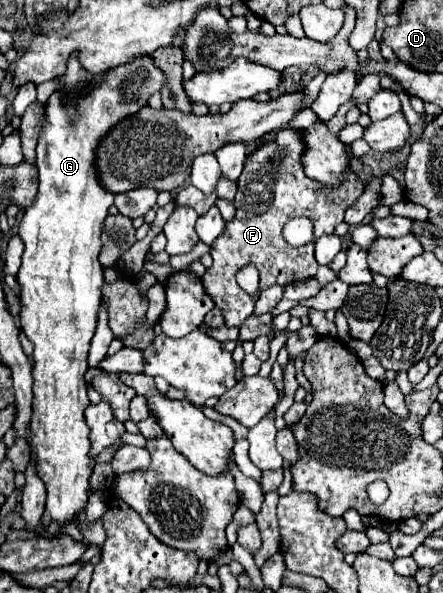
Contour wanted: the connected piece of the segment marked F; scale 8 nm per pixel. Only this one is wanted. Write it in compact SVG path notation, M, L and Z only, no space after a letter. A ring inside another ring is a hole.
M279 129L275 131L273 141L261 143L245 159L245 169L237 181L239 191L235 197L235 219L225 227L225 233L213 241L213 265L201 277L205 291L223 311L225 325L229 327L239 327L245 317L253 313L257 301L257 293L249 295L237 285L235 275L241 267L251 263L259 269L261 291L271 285L287 285L315 277L319 267L315 259L315 241L323 235L331 235L335 225L343 221L347 207L351 207L363 195L363 191L355 191L357 187L353 187L353 191L345 191L345 187L327 189L313 183L309 177L305 177L305 169L301 169L301 153L305 153L301 129ZM295 217L307 217L315 225L313 241L301 247L291 247L283 239L285 223Z

